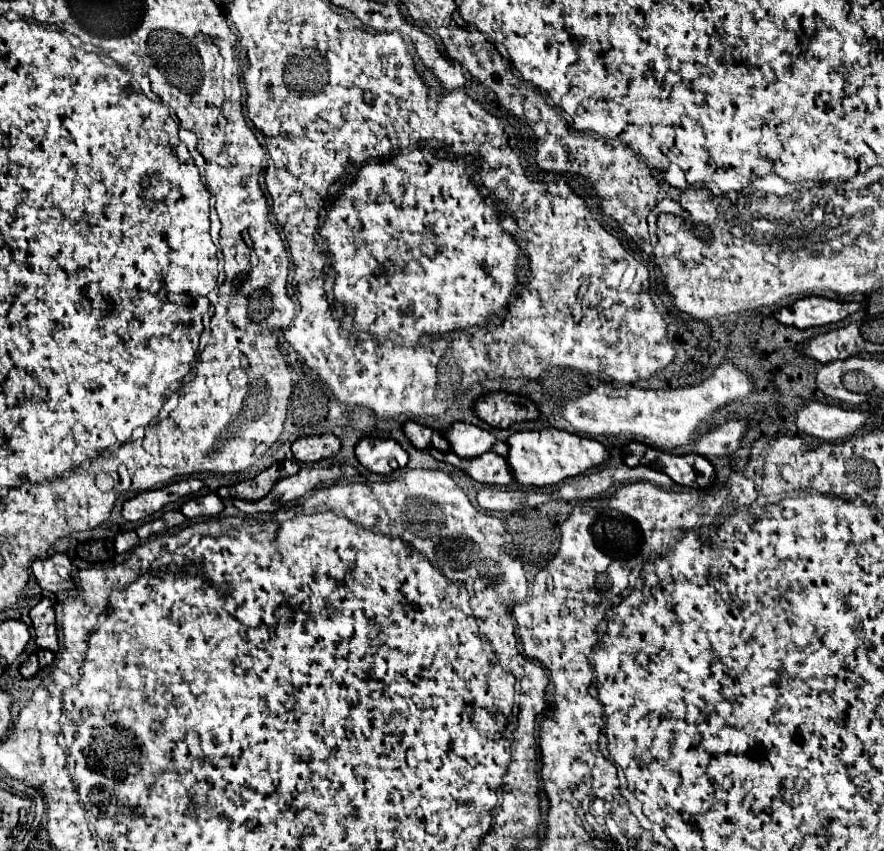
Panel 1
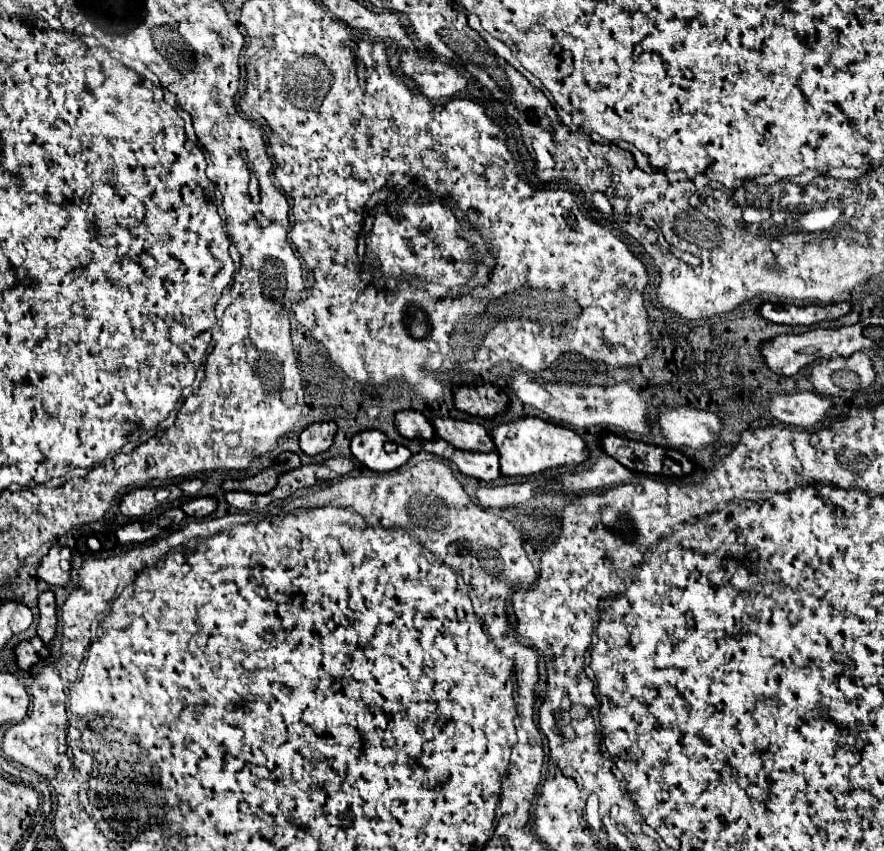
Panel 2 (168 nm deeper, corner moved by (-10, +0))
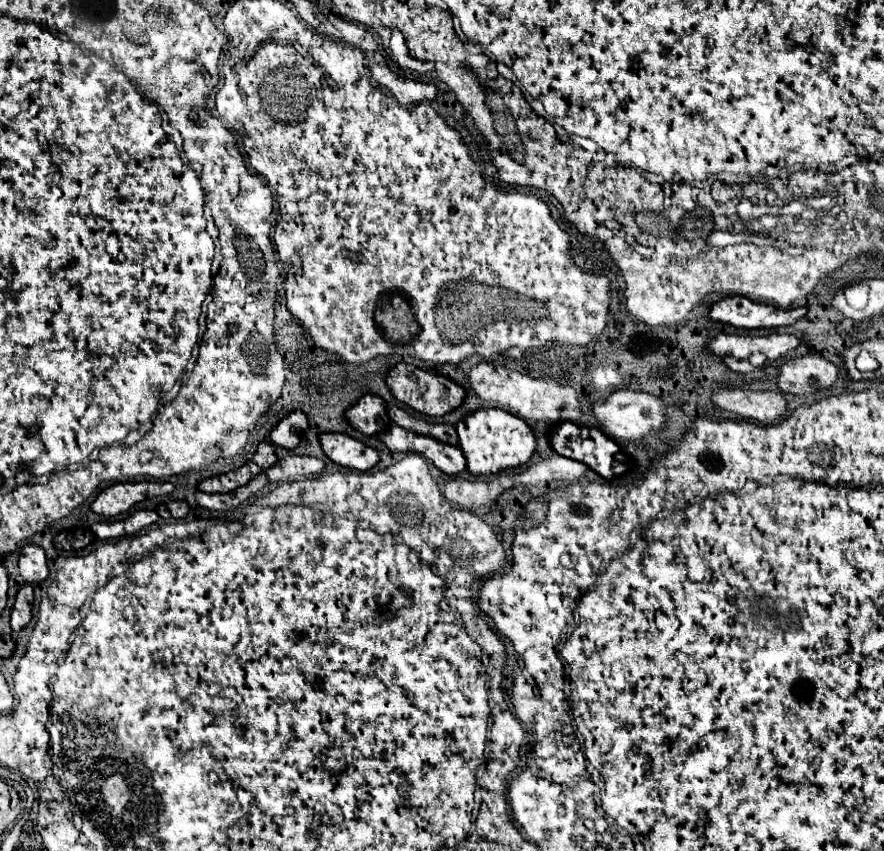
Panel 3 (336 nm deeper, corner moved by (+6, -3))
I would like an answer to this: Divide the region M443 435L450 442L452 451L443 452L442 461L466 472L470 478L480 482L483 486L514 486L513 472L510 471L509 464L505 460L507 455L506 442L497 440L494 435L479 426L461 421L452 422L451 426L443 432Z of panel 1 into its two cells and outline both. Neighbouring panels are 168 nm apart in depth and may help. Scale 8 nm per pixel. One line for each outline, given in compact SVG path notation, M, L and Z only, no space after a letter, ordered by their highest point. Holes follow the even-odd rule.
M452 422L443 435L450 442L451 450L460 458L473 459L491 451L502 457L507 455L506 442L470 423Z
M454 451L443 452L441 457L442 461L466 472L483 486L509 487L515 484L505 457L492 451L473 459L460 458Z

